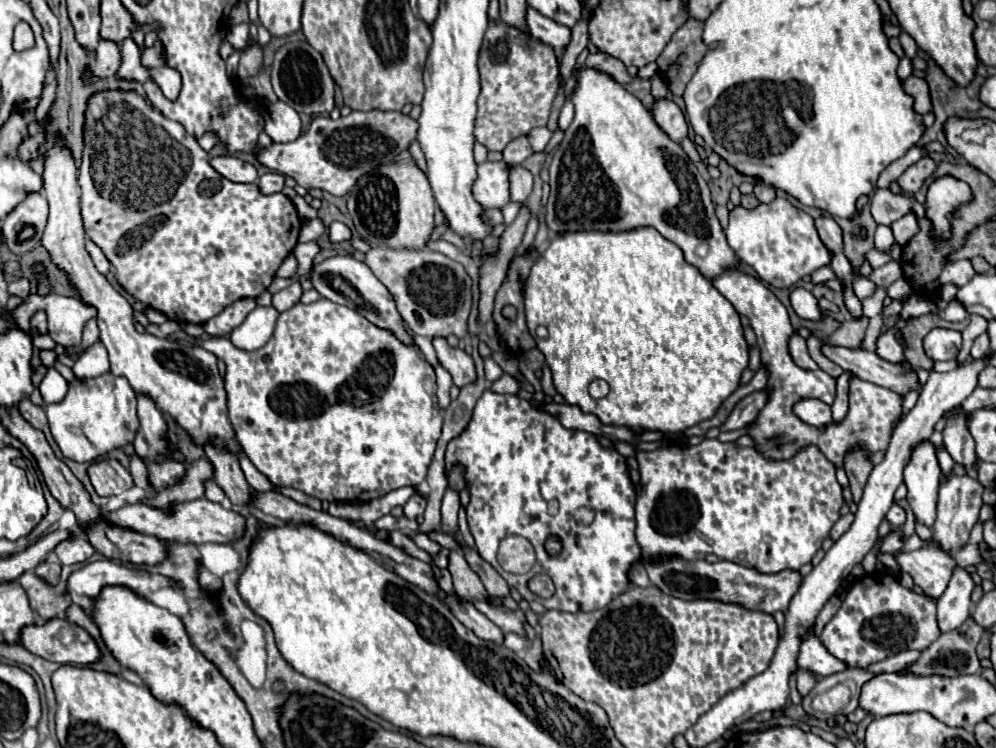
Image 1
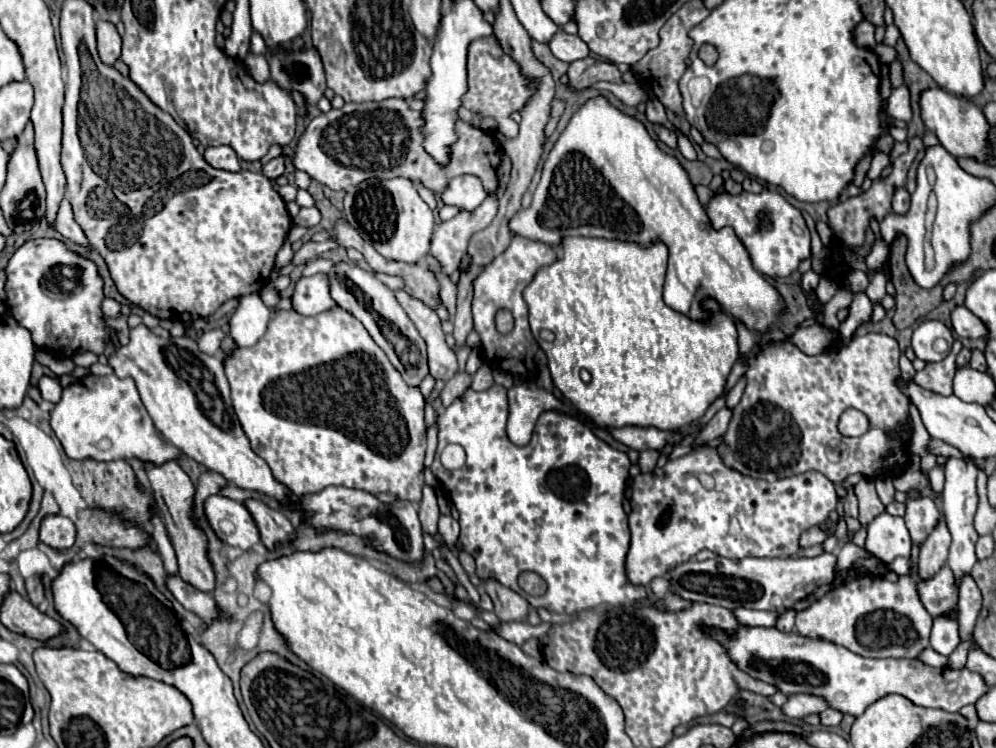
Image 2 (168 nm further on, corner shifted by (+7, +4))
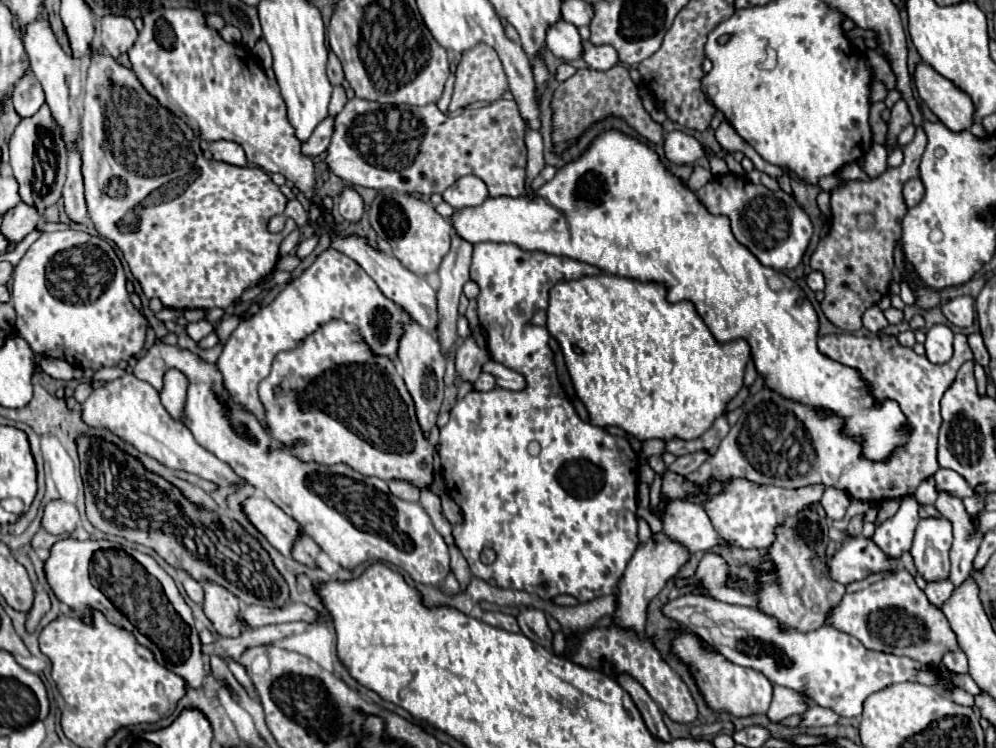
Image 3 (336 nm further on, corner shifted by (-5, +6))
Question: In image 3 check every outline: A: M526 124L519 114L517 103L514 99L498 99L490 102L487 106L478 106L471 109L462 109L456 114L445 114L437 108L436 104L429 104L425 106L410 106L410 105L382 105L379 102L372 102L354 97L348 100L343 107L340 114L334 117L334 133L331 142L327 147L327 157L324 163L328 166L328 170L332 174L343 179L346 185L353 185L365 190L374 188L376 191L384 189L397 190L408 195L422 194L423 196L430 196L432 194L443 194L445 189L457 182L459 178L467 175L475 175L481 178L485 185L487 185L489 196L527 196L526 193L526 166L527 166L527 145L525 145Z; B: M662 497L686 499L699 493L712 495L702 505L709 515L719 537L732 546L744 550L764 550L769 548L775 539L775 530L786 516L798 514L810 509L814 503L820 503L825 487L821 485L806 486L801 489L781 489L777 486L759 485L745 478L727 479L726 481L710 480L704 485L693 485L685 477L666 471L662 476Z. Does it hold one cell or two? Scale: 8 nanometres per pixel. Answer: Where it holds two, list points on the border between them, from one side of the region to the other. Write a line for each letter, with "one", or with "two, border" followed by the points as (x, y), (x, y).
A: one
B: one

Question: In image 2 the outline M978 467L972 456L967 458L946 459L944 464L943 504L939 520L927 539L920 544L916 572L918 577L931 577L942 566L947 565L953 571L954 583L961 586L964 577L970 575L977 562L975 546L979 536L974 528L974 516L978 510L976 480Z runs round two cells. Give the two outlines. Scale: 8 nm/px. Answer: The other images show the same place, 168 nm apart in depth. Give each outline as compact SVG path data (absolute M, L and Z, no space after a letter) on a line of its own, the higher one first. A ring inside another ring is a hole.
M972 456L967 458L946 459L944 464L944 487L942 488L943 504L941 510L944 513L946 524L952 536L946 565L953 571L954 583L961 586L964 577L970 575L977 562L975 546L979 536L974 528L974 516L978 510L978 495L976 480L978 467Z
M943 511L933 531L920 544L920 554L917 559L916 572L918 577L931 577L946 565L952 536L946 524Z

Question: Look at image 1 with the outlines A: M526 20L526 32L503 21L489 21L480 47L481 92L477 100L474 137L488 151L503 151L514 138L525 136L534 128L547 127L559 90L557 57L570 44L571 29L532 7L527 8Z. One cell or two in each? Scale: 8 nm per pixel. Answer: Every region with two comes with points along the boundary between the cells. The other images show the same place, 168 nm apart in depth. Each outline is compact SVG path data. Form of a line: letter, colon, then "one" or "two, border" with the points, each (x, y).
A: two, border (526, 32), (549, 45), (558, 54)

